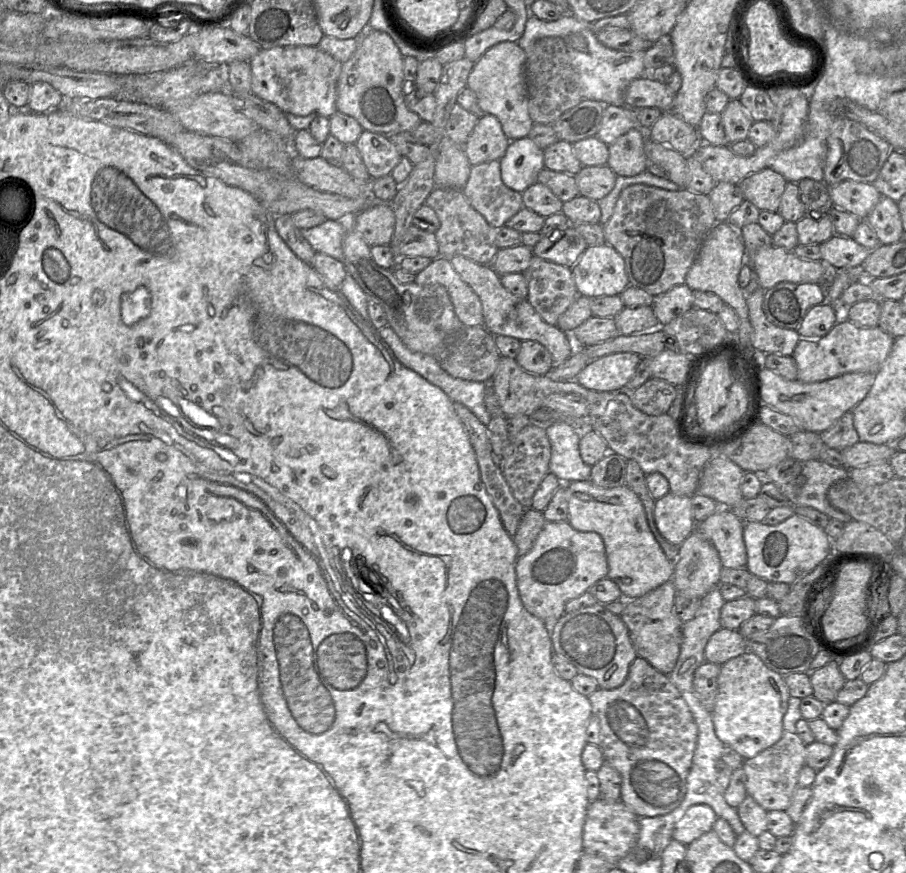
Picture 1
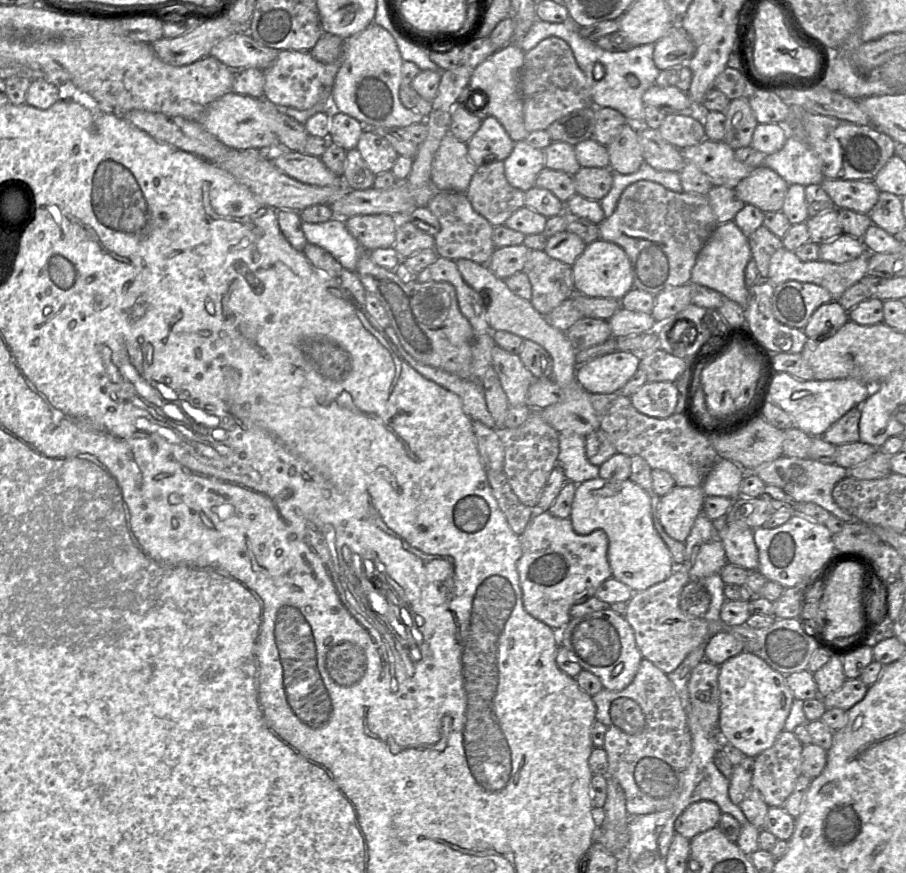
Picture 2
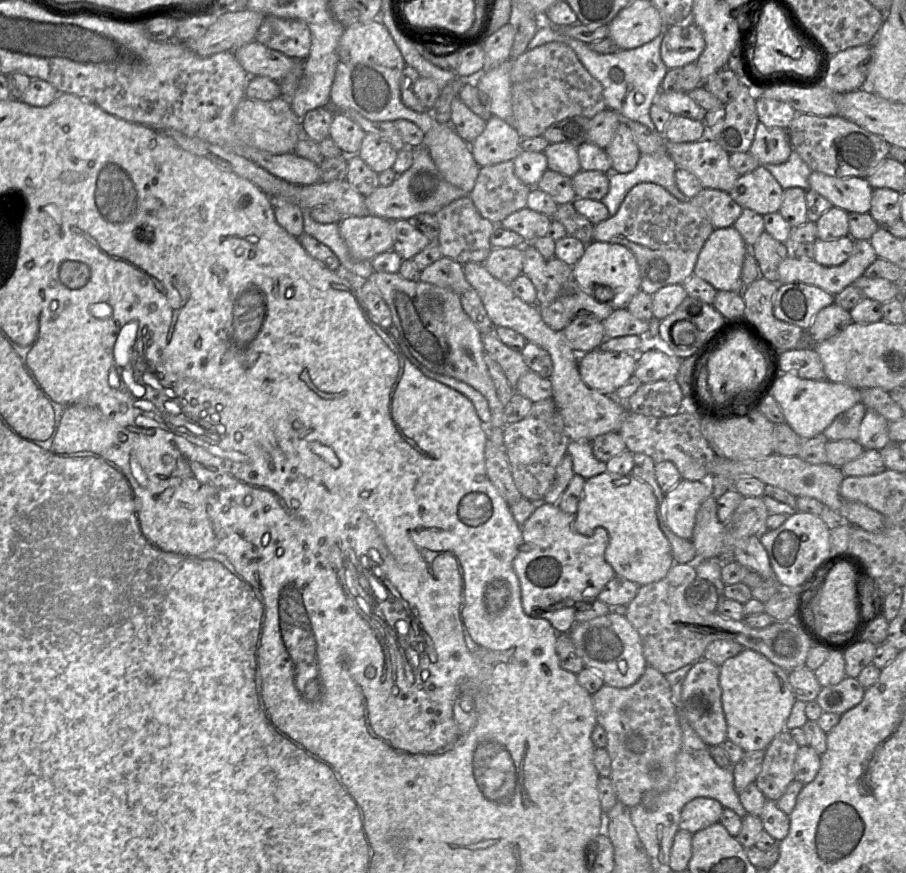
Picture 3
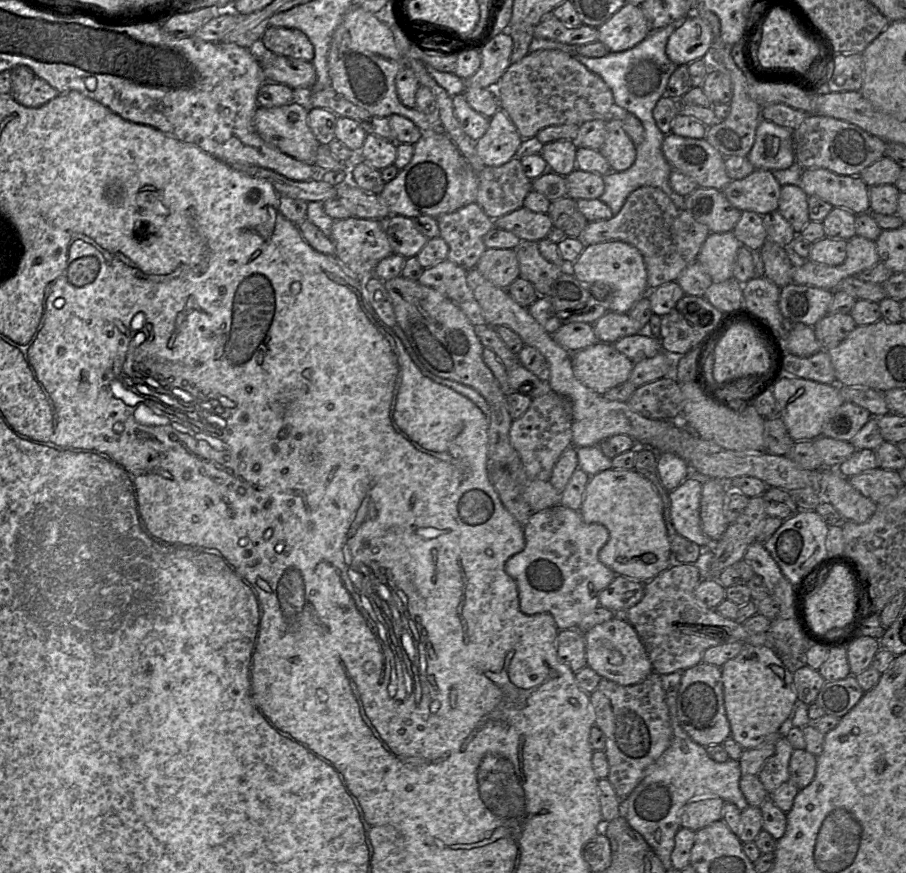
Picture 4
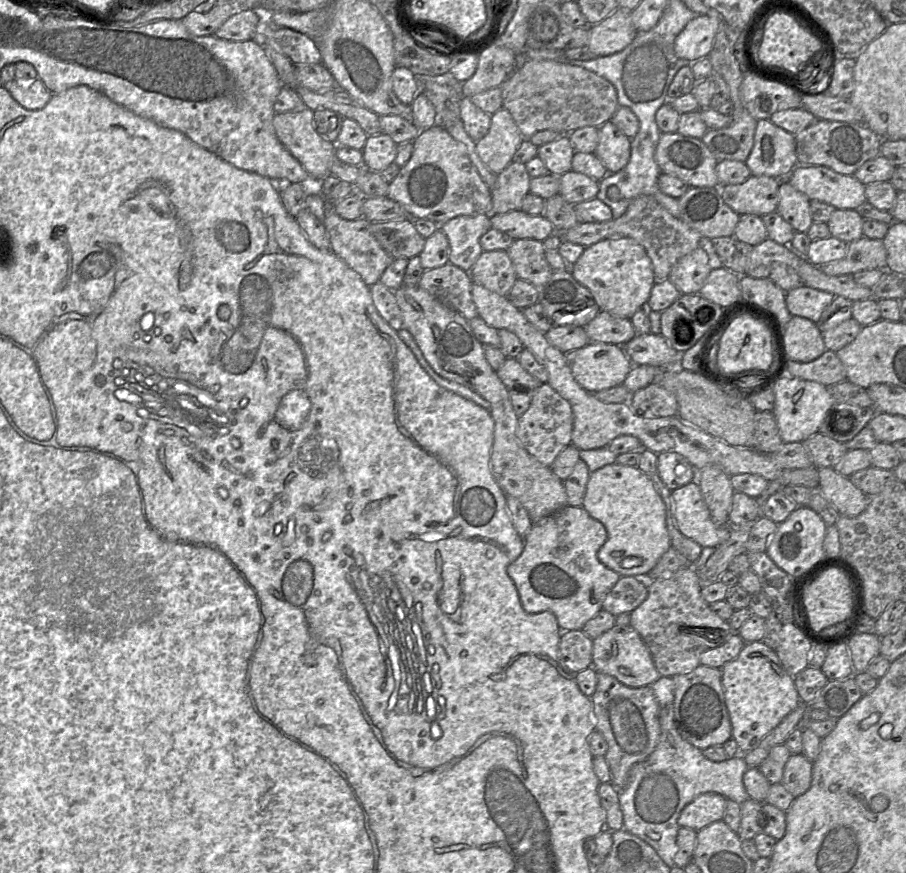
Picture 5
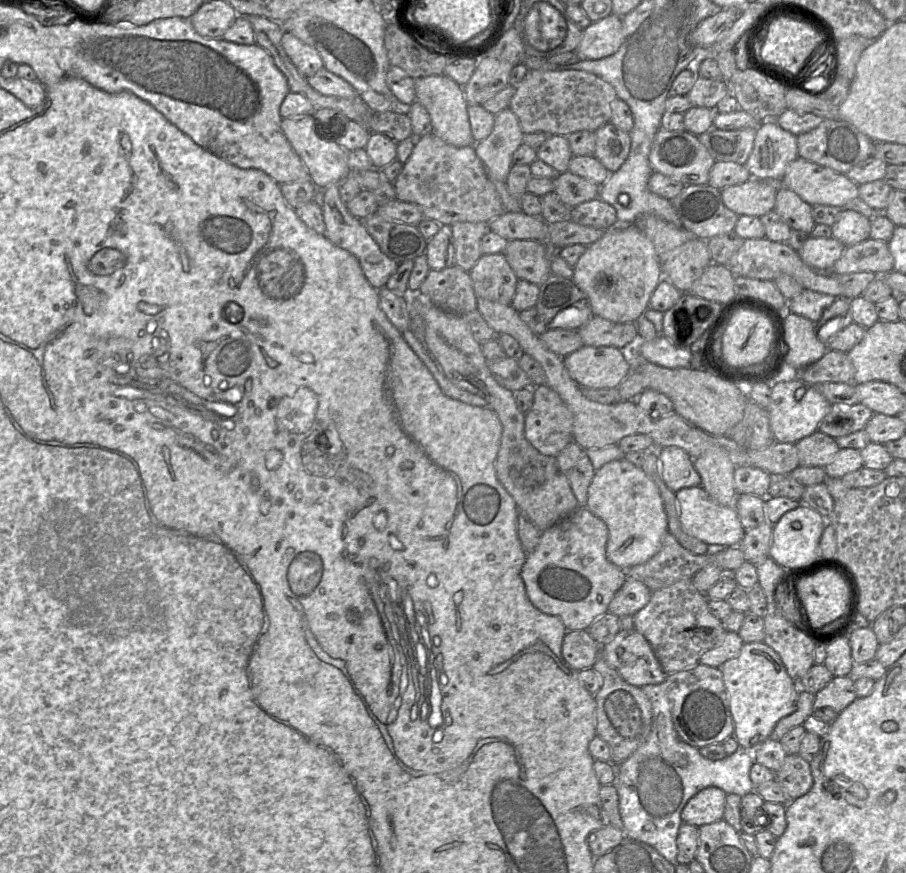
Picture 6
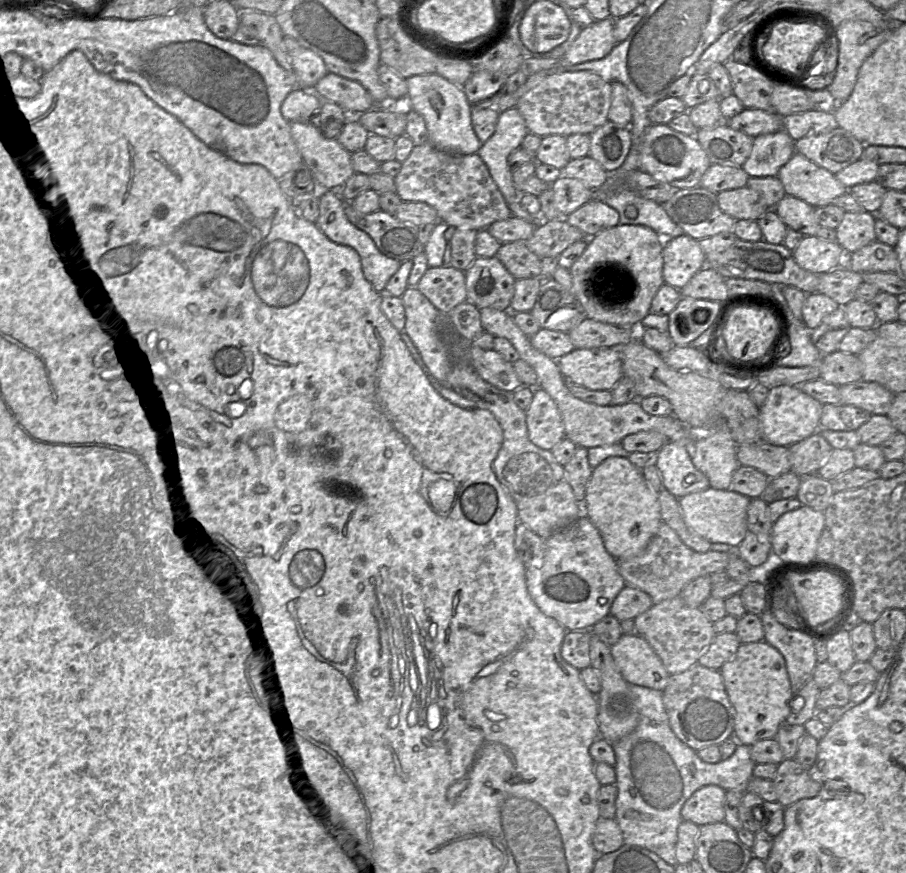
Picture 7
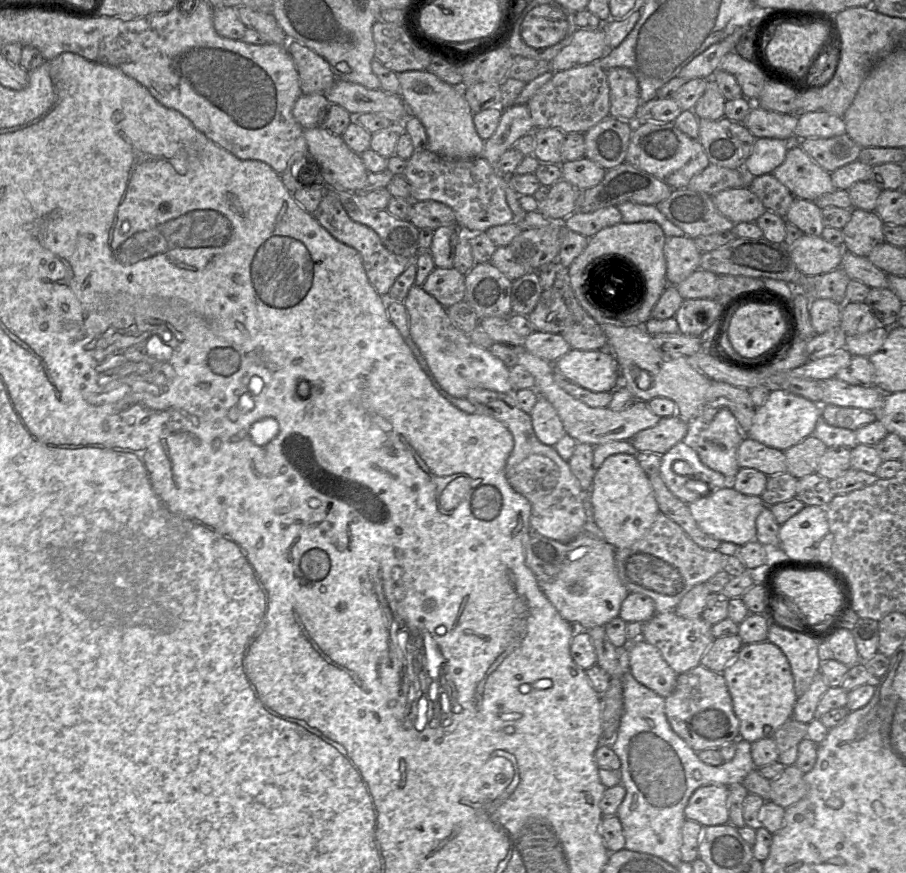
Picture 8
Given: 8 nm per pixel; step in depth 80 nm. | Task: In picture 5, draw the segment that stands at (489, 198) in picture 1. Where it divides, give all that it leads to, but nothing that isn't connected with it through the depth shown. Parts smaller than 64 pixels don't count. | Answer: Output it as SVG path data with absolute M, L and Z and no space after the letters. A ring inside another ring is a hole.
M515 161L497 174L495 186L491 190L491 214L521 209L524 197L530 193L530 180L525 164Z

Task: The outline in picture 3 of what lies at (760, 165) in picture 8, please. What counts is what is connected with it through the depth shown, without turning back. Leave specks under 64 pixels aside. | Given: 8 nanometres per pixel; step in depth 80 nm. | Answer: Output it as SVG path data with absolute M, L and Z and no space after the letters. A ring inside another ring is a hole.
M759 122L749 153L760 165L782 164L788 160L792 150L788 129Z

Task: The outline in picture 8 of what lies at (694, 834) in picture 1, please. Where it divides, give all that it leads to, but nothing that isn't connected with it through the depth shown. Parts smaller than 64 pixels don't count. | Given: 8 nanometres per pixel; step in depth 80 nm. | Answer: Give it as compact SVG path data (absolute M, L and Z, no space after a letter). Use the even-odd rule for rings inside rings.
M706 785L691 795L685 808L685 817L703 827L729 823L728 787Z

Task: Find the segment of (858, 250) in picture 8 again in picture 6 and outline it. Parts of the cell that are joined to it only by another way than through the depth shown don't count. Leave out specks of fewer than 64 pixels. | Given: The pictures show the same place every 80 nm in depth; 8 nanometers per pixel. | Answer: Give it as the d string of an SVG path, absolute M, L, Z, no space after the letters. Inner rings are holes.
M842 209L831 226L832 237L846 247L870 238L870 219L848 209Z

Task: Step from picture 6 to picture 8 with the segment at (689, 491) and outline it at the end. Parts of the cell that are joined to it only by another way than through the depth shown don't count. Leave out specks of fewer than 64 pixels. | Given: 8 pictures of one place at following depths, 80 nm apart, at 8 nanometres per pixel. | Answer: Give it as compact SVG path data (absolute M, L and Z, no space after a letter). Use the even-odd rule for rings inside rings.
M730 483L725 487L701 497L688 504L690 513L706 534L720 542L729 542L743 546L756 540L756 519L767 506L760 496L749 496L735 490Z

